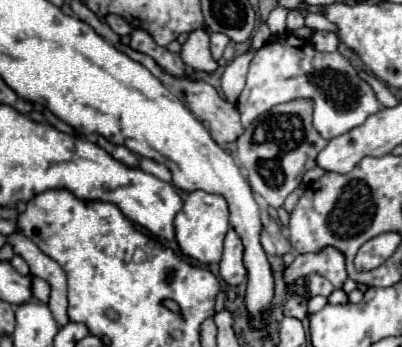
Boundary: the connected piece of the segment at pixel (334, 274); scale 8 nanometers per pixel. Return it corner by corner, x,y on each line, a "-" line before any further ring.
325,247
317,253
297,255
295,261
285,269
285,281
293,283
293,279
309,277
313,273
321,273
325,279
329,279
335,285
335,289
341,289
341,285
347,279
343,253
339,249

